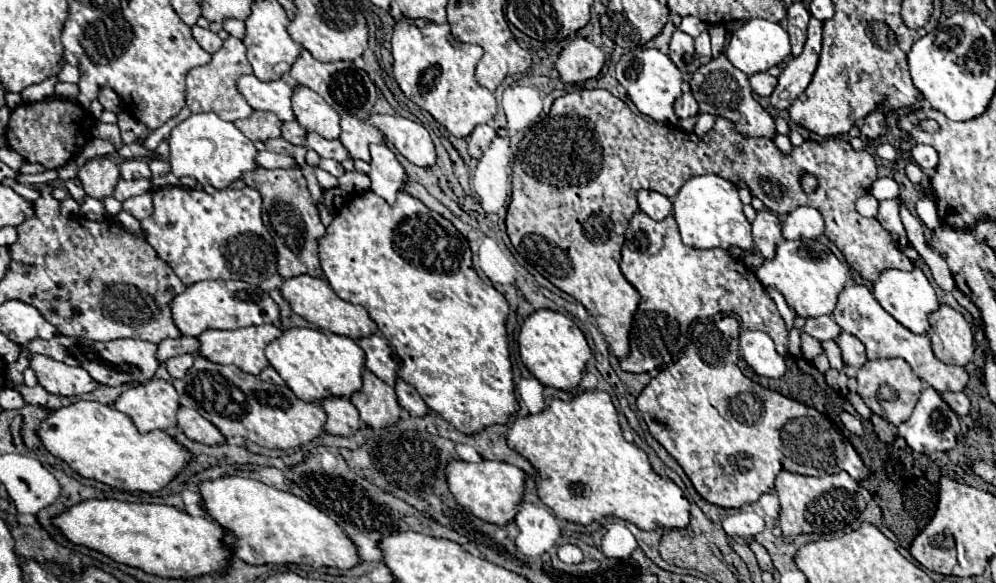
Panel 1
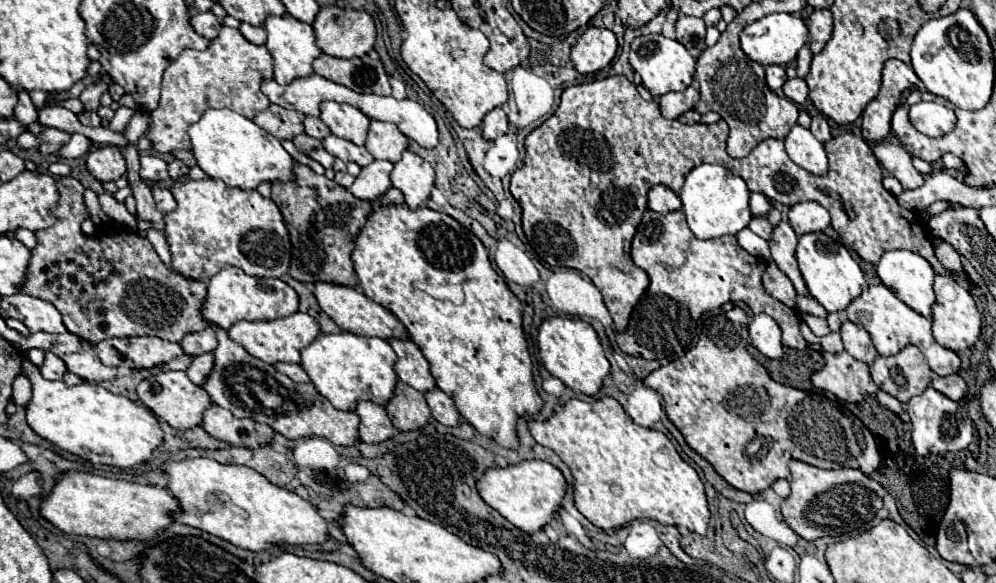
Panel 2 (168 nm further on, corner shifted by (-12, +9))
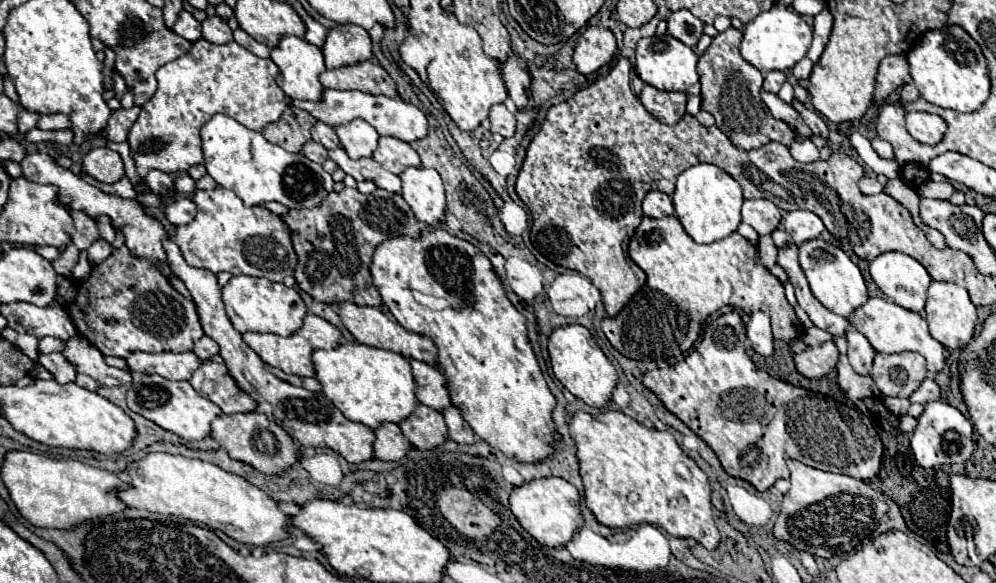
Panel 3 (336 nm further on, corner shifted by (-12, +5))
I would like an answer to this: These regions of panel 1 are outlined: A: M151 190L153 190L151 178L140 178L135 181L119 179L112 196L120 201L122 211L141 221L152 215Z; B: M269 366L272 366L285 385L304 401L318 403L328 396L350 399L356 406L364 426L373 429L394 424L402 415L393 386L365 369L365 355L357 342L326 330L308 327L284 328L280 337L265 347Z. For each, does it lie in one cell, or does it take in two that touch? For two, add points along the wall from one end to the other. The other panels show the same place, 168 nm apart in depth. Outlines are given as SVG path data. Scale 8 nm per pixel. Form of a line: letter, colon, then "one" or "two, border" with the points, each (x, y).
A: two, border (150, 191), (128, 197), (121, 203)
B: two, border (365, 369), (361, 373), (361, 385), (350, 398)

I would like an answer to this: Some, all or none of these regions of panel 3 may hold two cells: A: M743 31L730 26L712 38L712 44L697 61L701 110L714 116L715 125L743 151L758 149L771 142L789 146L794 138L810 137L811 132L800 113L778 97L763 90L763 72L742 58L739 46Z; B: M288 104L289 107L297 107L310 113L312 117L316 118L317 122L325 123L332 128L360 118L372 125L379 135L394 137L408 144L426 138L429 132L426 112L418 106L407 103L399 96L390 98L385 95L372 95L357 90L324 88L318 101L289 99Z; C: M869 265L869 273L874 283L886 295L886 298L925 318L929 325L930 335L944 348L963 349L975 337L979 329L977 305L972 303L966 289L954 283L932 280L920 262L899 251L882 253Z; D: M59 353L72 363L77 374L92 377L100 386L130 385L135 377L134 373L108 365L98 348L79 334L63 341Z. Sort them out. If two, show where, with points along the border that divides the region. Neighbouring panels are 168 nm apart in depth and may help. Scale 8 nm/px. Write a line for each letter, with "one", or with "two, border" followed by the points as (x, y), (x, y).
A: two, border (762, 89), (760, 97), (769, 112), (775, 118), (783, 120), (797, 135)
B: one
C: two, border (932, 280), (927, 287), (924, 301), (925, 317)
D: one

